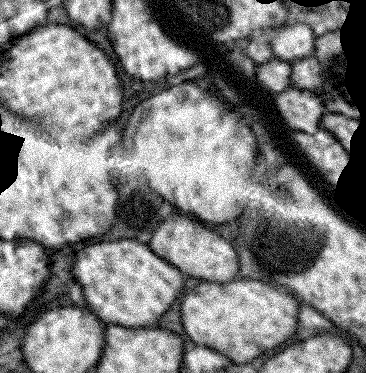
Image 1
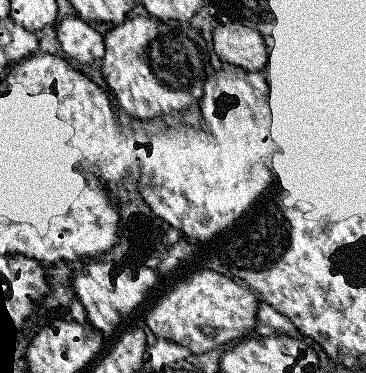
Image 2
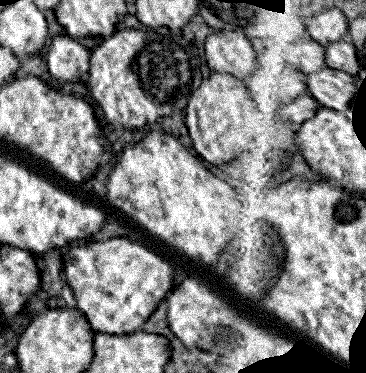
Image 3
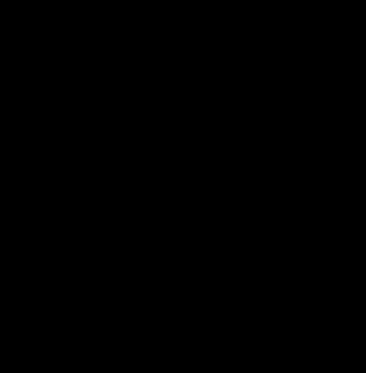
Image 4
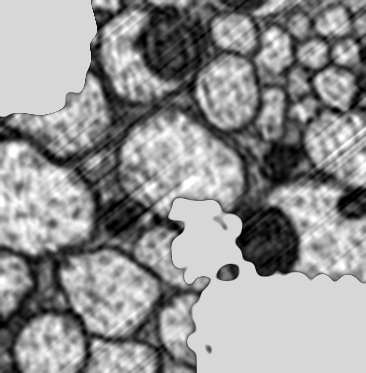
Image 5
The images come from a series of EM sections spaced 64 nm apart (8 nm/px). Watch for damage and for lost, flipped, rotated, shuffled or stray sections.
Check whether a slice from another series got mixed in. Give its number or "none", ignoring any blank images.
none

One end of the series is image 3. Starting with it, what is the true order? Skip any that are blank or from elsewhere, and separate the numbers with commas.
3, 5, 2, 1

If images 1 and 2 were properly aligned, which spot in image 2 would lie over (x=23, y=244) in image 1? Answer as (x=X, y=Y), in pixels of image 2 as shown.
(x=15, y=257)

